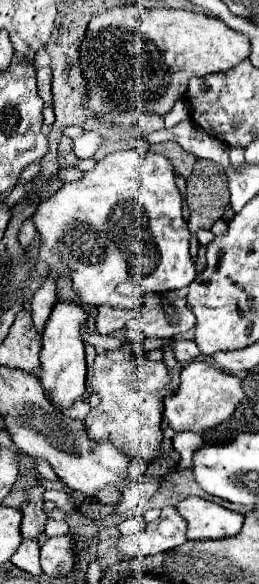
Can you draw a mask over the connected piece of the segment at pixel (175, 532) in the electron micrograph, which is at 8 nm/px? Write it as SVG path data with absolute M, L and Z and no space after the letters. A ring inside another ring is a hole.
M176 506L162 508L158 522L146 524L146 530L132 536L122 536L118 540L118 552L122 558L144 558L152 554L160 554L184 544L188 524L180 518Z

